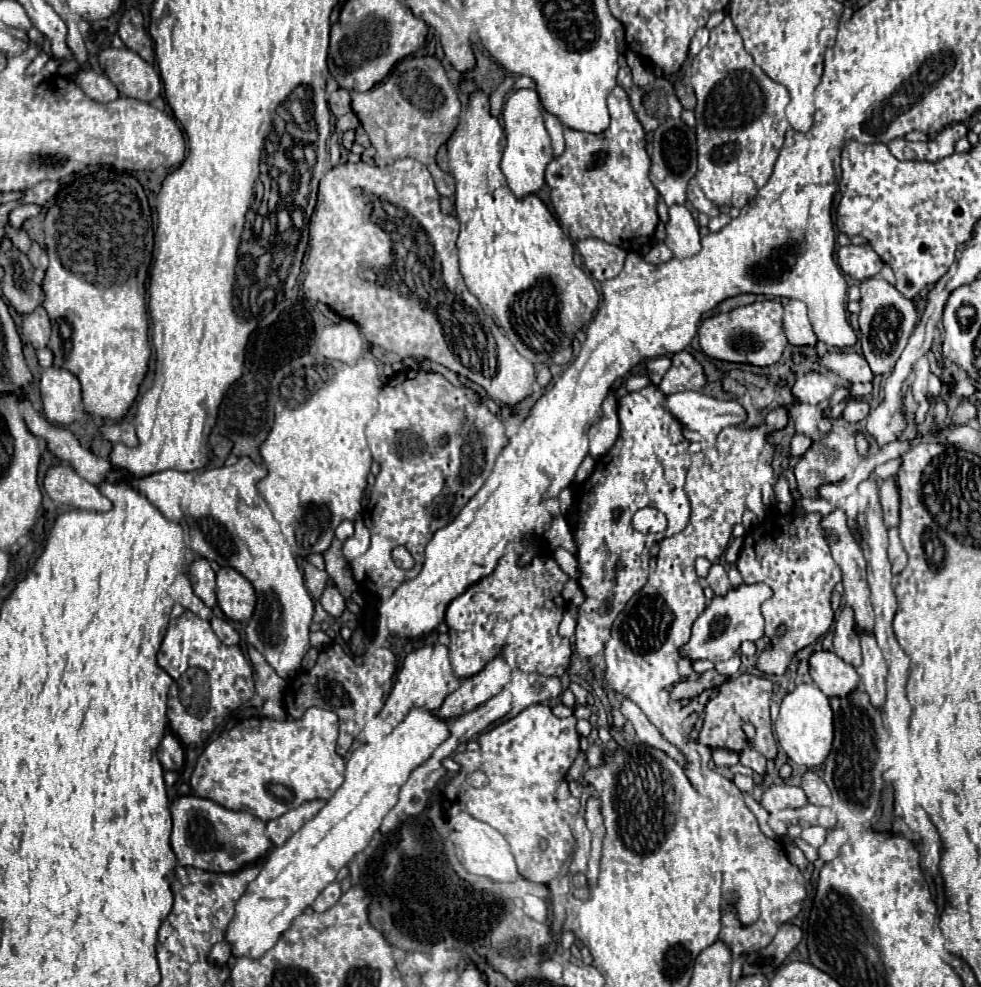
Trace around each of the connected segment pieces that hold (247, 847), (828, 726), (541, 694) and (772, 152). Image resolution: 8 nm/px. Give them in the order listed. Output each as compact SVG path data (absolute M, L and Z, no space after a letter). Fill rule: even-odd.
M179 795L171 803L173 833L171 847L179 859L179 865L191 865L205 871L231 873L239 871L247 863L261 861L271 843L263 835L265 823L245 811L229 811L209 799L197 795Z
M813 683L797 685L783 697L779 717L775 721L775 735L777 743L791 761L805 767L821 767L833 745L833 711L829 705L829 697Z
M513 671L511 693L515 695L515 701L509 717L515 717L529 705L549 705L551 701L555 701L561 695L561 681L557 677L545 677L539 673L525 675L521 671Z
M725 15L719 27L711 29L707 47L693 57L691 85L697 95L697 183L705 197L717 207L727 205L741 209L773 173L789 129L785 117L789 93L755 65L729 15Z

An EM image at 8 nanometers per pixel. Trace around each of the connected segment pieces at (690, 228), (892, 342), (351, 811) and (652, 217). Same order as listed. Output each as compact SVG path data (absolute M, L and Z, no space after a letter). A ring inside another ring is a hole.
M673 205L669 209L669 223L665 245L677 259L687 259L701 251L699 225L685 205Z
M871 277L861 281L861 313L859 313L859 329L861 329L861 347L863 357L869 363L873 375L885 375L893 371L893 363L897 363L909 335L917 327L919 313L911 299L905 299L891 283Z
M421 709L409 715L379 743L361 745L347 761L345 783L325 803L325 807L307 821L285 845L275 847L263 863L261 873L247 885L247 891L235 905L235 917L227 927L225 939L233 945L233 955L259 959L271 949L281 933L299 917L317 895L337 879L341 865L347 865L363 851L383 817L393 809L401 785L411 771L431 757L431 753L449 737L449 723Z
M617 85L613 89L607 97L607 107L611 123L603 133L583 133L563 127L565 151L547 165L545 183L551 189L557 219L573 241L595 237L639 253L649 247L659 223L659 191L649 179L651 159L645 149L645 129L623 87ZM599 153L603 153L603 163L599 163Z

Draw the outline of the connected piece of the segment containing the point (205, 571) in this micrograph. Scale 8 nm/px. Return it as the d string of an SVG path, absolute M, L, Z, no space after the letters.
M197 557L193 563L191 563L191 569L189 569L189 581L193 583L193 591L197 597L201 597L201 601L207 605L207 607L213 607L217 601L215 601L215 571L211 569L209 561L207 559L201 559Z

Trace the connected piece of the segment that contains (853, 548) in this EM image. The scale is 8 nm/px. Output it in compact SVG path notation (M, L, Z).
M833 511L829 515L823 515L821 517L821 527L825 531L825 537L831 545L831 553L833 553L833 559L835 563L841 567L841 573L843 573L843 597L845 597L845 603L855 611L855 621L859 625L859 629L865 629L865 631L873 631L873 623L875 623L875 615L873 615L873 607L871 607L871 601L869 601L869 585L867 585L867 579L865 579L865 557L863 557L863 551L861 551L861 545L853 539L853 533L847 525L847 515L843 511Z

